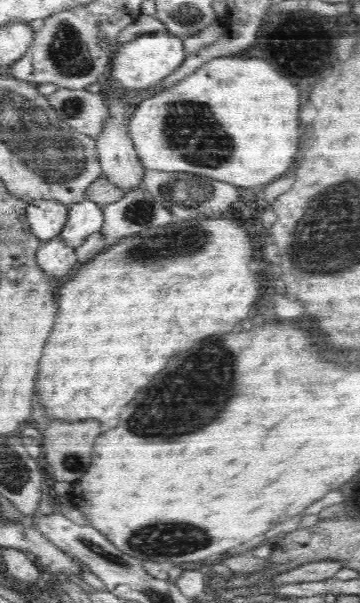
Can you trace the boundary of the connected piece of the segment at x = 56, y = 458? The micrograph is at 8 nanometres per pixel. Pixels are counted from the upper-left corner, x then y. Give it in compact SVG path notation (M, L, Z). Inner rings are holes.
M53 420L42 432L41 462L49 478L56 481L72 483L80 479L87 472L91 464L92 450L95 439L103 432L97 420L79 420L77 422L63 422Z

